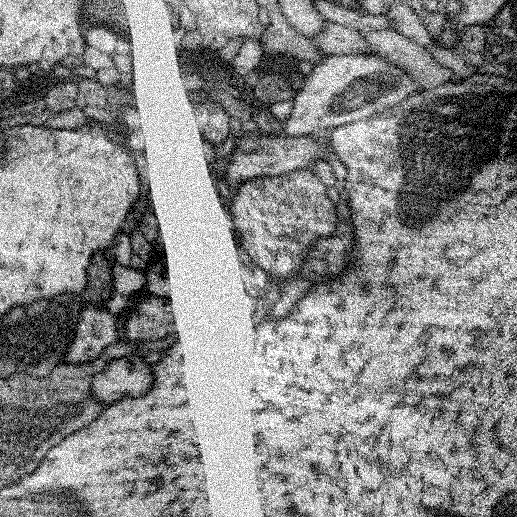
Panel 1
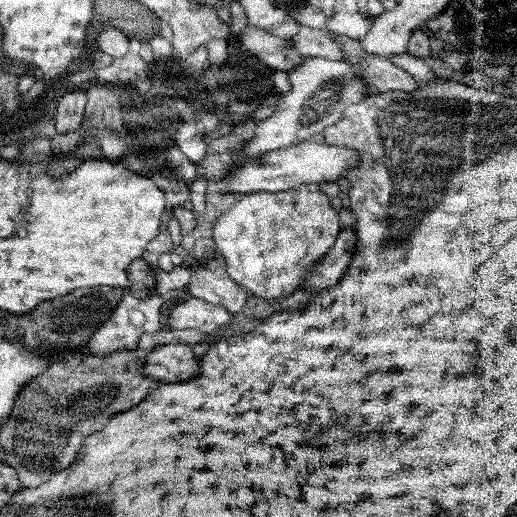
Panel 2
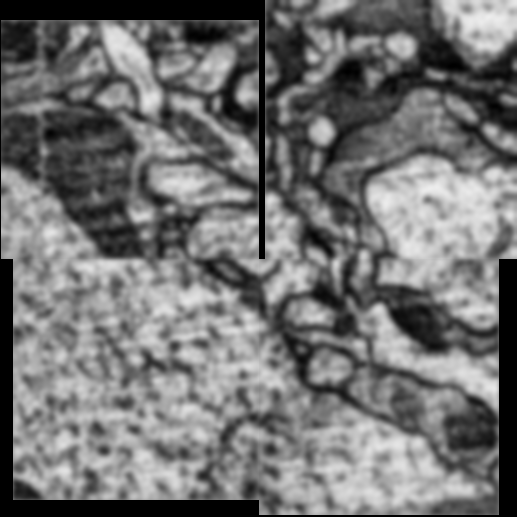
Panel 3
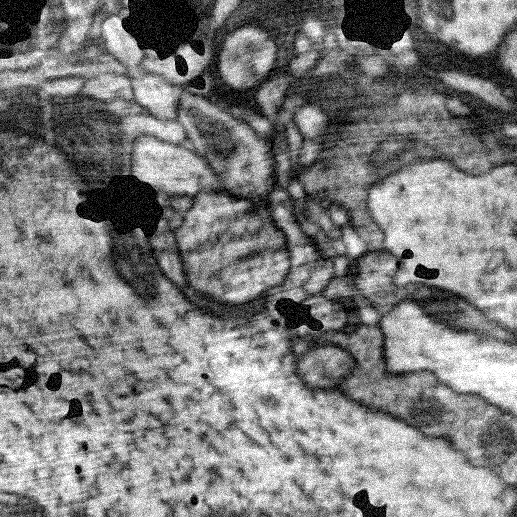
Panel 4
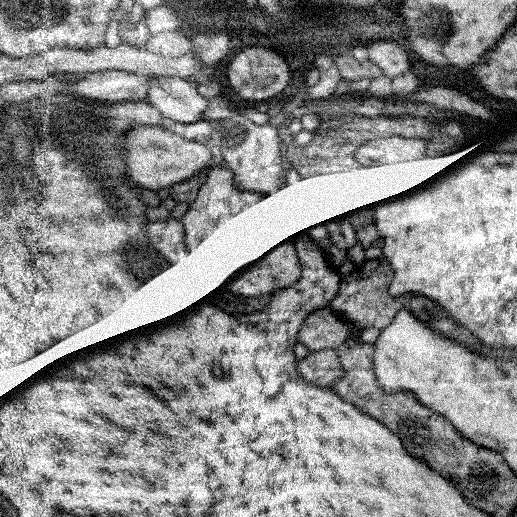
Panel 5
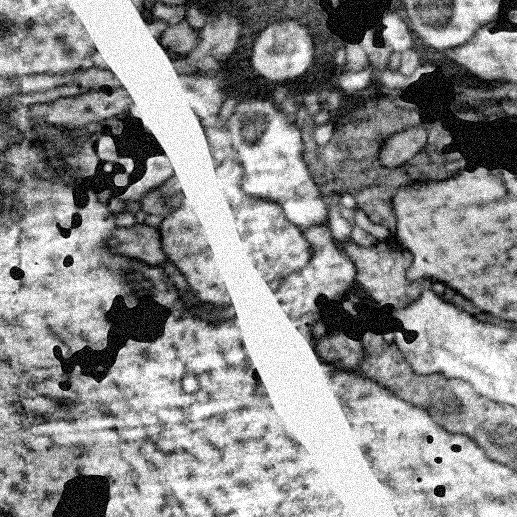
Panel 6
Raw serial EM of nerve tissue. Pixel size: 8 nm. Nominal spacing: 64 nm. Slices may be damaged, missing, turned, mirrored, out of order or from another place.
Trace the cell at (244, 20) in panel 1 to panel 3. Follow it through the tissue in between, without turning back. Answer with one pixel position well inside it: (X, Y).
(315, 22)

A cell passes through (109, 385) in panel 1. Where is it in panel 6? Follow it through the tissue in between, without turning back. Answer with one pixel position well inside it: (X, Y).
(345, 351)

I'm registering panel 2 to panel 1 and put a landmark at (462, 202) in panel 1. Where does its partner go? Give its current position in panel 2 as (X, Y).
(440, 209)

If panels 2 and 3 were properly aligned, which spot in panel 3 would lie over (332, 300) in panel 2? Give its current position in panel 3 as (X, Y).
(203, 275)

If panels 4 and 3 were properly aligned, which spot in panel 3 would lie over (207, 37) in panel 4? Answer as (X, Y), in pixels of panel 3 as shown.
(217, 63)

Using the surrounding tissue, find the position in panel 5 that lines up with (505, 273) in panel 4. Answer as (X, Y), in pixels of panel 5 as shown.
(490, 277)

